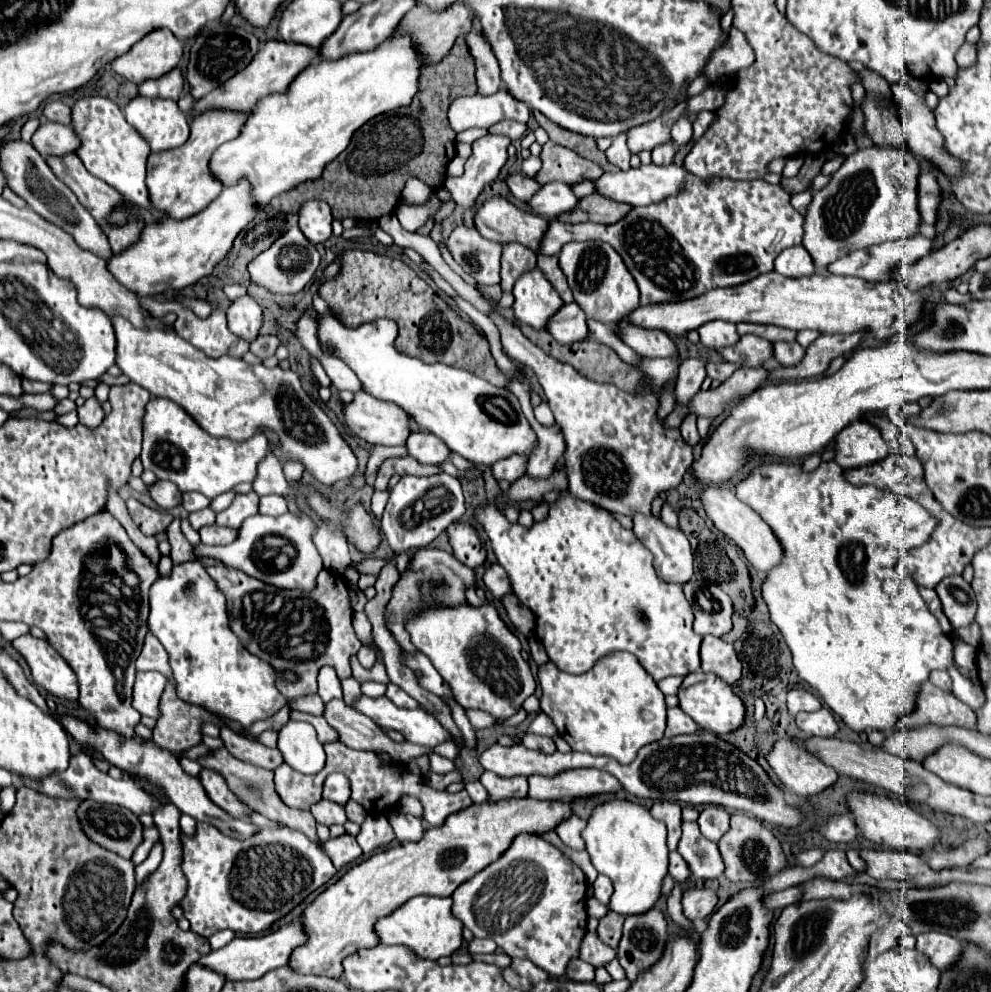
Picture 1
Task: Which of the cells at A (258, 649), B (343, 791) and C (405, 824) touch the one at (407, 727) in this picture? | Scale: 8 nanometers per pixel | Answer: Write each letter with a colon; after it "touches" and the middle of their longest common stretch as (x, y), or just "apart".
A: touches (355, 700)
B: apart
C: apart

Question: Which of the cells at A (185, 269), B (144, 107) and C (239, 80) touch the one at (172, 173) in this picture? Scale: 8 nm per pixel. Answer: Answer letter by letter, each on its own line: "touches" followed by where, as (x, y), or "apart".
A: touches (200, 210)
B: touches (176, 146)
C: touches (221, 108)

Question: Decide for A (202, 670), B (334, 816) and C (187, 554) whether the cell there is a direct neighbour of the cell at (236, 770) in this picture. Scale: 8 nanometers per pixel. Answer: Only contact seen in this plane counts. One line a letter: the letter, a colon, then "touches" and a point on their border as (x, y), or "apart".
A: apart
B: touches (313, 816)
C: apart

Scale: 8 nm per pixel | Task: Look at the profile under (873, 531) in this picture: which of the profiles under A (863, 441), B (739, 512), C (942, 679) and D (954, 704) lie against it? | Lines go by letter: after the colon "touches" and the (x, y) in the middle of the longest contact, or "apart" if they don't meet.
A: touches (839, 465)
B: touches (766, 523)
C: touches (935, 669)
D: touches (914, 704)

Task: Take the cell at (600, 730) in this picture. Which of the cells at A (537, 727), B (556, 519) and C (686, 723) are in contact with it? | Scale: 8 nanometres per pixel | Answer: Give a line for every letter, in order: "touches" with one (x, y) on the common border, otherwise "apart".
A: touches (551, 720)
B: touches (604, 656)
C: touches (666, 722)

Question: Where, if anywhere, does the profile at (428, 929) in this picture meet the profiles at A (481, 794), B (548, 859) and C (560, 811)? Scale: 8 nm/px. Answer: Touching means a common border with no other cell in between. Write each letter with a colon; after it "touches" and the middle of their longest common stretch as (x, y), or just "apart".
A: apart
B: touches (453, 913)
C: touches (400, 906)

